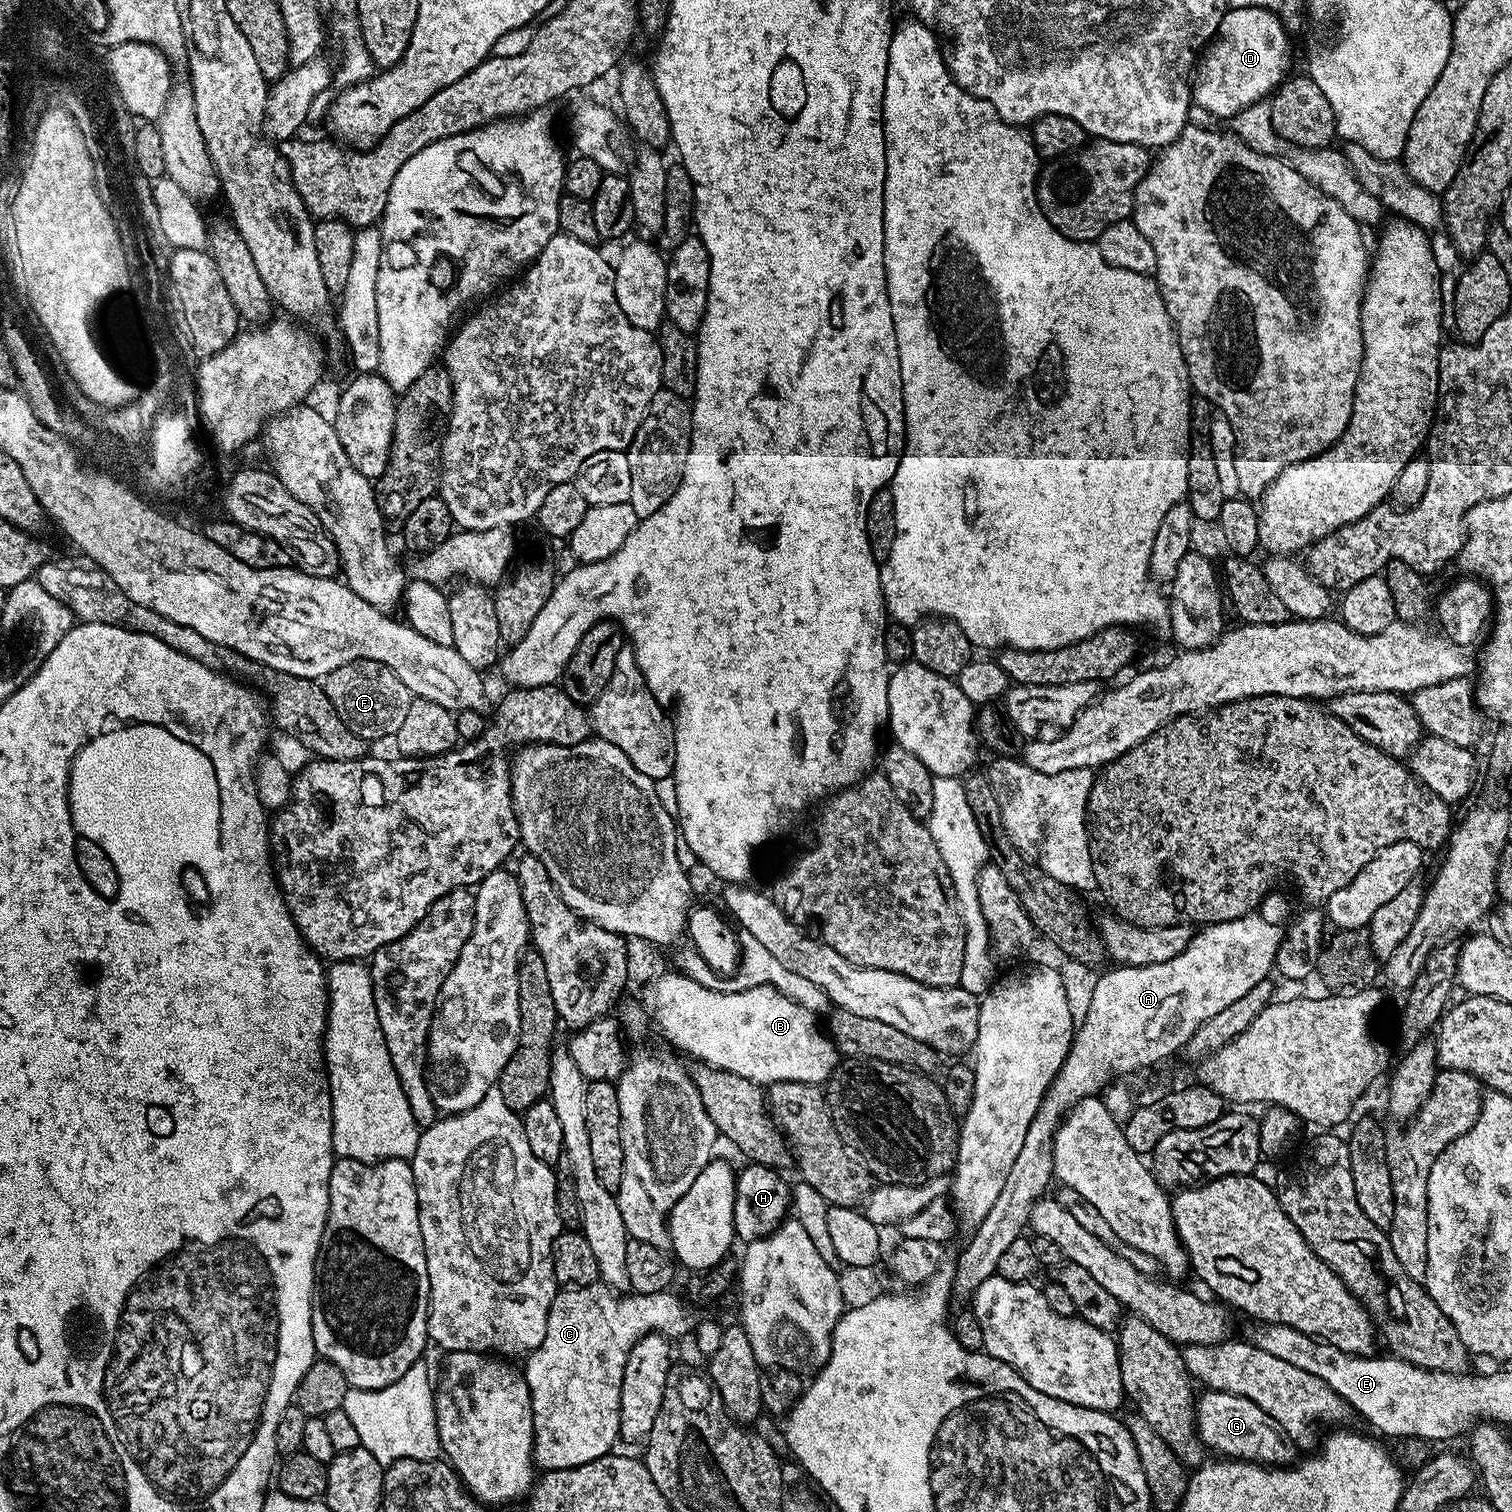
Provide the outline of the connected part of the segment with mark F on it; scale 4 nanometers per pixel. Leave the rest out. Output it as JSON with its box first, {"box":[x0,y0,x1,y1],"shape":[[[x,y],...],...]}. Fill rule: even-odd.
{"box":[322,660,414,742],"shape":[[[355,660],[346,666],[338,666],[338,670],[323,677],[322,687],[342,722],[346,722],[346,726],[350,726],[350,730],[354,730],[354,734],[361,736],[365,742],[380,740],[383,736],[395,737],[414,699],[408,688],[402,686],[402,678],[398,678],[394,670],[373,660]]]}

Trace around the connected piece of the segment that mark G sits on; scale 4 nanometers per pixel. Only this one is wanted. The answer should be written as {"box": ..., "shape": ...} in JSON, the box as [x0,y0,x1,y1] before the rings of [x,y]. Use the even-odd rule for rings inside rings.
{"box":[1194,1390,1297,1466],"shape":[[[1208,1390],[1205,1393],[1194,1404],[1194,1427],[1200,1443],[1207,1449],[1214,1448],[1224,1458],[1251,1460],[1253,1464],[1269,1466],[1288,1466],[1297,1459],[1297,1445],[1262,1406],[1254,1406],[1250,1398],[1233,1392]]]}

